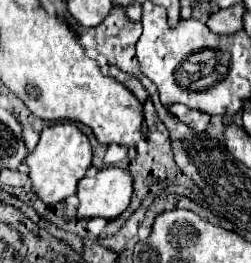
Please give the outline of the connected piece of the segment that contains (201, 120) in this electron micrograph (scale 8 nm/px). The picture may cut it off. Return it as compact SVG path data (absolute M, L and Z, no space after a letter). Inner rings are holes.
M174 104L170 106L169 111L178 116L182 122L196 130L197 132L204 132L210 122L210 115L199 110L191 110L186 108L183 104Z

